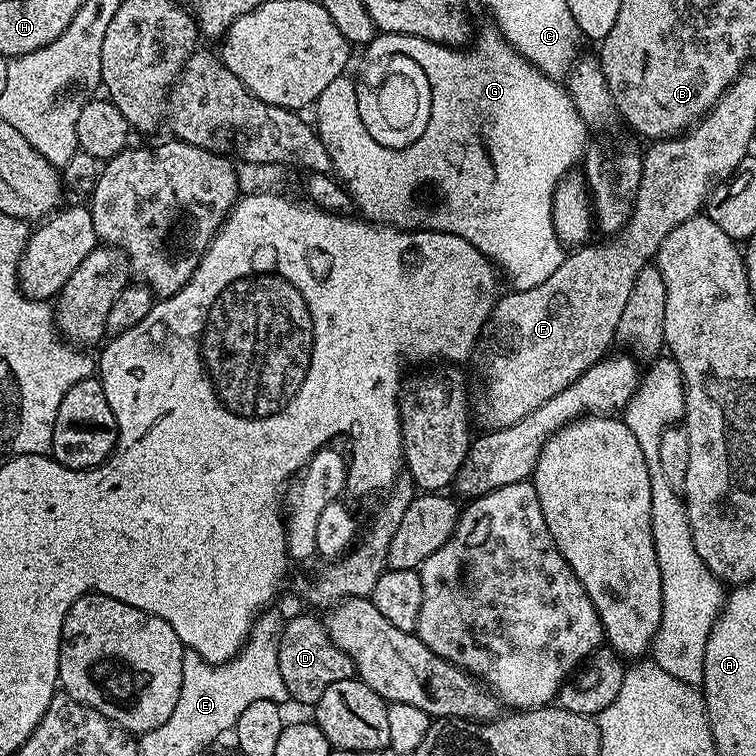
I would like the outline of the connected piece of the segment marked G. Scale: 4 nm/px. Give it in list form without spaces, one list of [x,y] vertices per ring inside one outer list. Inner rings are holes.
[[[489,26],[479,36],[480,33],[467,50],[442,44],[427,45],[426,50],[436,60],[434,64],[429,56],[423,66],[434,90],[436,116],[432,115],[430,123],[436,124],[436,128],[432,128],[436,136],[428,132],[428,148],[412,148],[420,164],[392,164],[388,152],[376,148],[376,144],[368,140],[368,132],[362,127],[359,116],[355,115],[353,84],[346,74],[334,78],[334,82],[330,82],[317,98],[314,127],[326,146],[326,154],[330,154],[332,172],[352,193],[355,207],[358,212],[360,208],[359,215],[363,219],[405,230],[452,232],[466,238],[466,242],[488,257],[503,275],[504,272],[508,275],[512,283],[509,285],[515,291],[521,292],[542,286],[542,282],[562,266],[566,248],[554,230],[552,199],[560,179],[583,161],[590,144],[590,130],[561,81],[553,80],[538,70],[538,66],[522,58],[522,54],[515,52],[495,27]],[[456,144],[468,144],[468,148],[472,148],[468,156],[496,156],[496,160],[500,160],[500,184],[496,184],[496,188],[452,188],[452,148],[456,148]],[[488,144],[492,144],[496,152],[480,152],[480,148],[488,148]],[[423,184],[436,188],[440,195],[440,201],[433,208],[423,208],[416,201]]]

